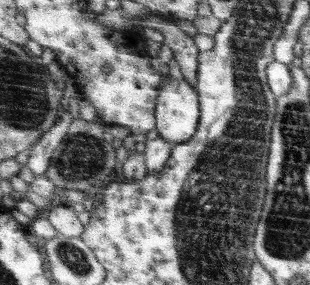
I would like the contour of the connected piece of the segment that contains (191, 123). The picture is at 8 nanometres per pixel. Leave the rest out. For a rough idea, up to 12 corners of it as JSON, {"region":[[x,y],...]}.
{"region":[[181,73],[162,83],[158,135],[172,146],[201,121],[198,93]]}

